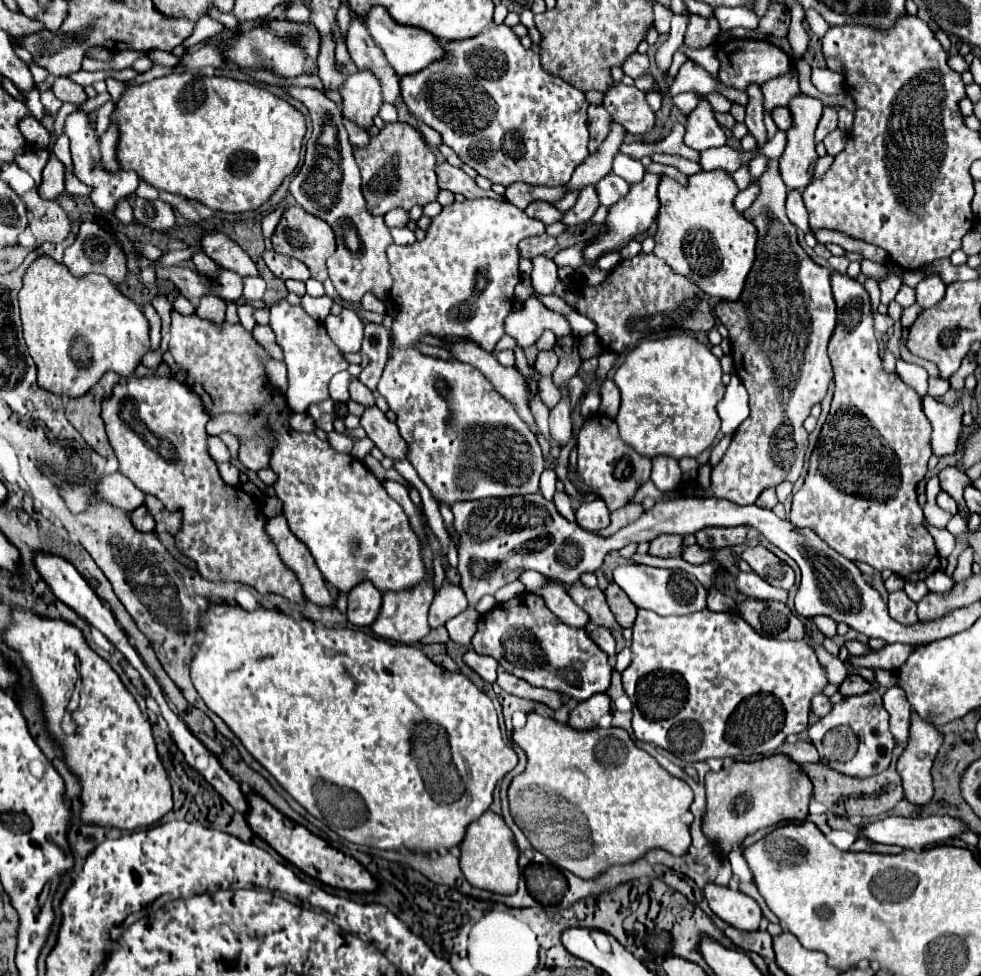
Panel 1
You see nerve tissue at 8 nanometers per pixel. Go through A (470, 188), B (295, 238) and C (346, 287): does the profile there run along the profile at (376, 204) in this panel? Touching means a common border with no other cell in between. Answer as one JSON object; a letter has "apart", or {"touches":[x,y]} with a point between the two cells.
{"A":{"touches":[436,177]},"B":"apart","C":{"touches":[361,186]}}

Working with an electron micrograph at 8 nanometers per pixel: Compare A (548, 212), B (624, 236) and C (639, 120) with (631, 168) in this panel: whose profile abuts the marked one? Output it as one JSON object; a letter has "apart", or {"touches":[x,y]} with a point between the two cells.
{"A":"apart","B":{"touches":[639,181]},"C":"apart"}

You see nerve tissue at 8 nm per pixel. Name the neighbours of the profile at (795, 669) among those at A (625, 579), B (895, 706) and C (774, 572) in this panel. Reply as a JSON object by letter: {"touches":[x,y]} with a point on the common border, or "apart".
{"A":{"touches":[671,614]},"B":"apart","C":"apart"}

